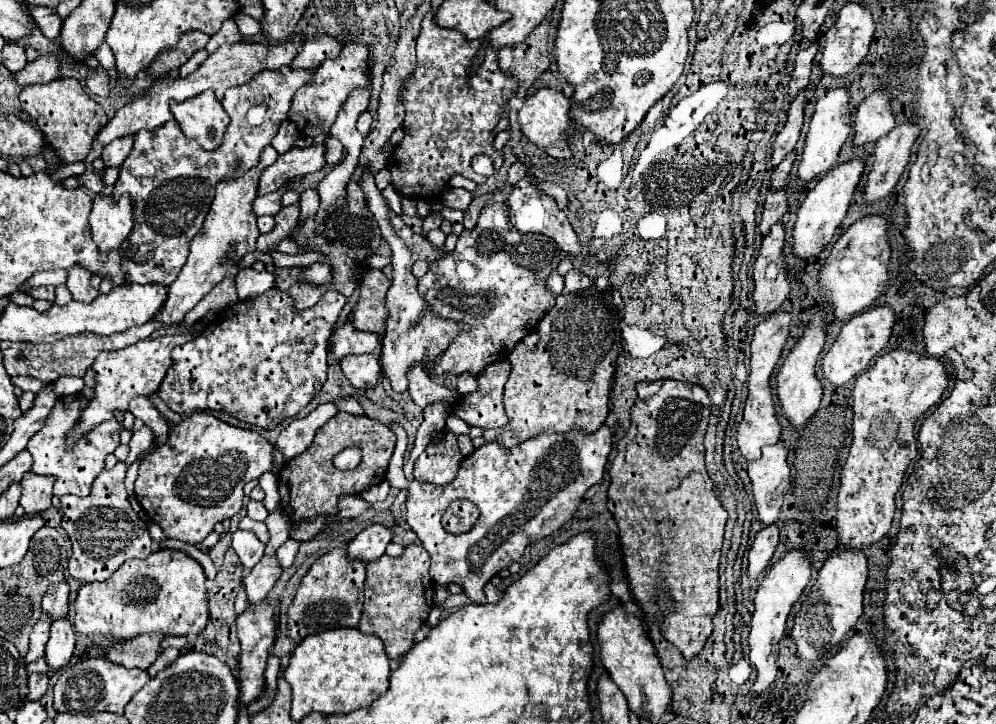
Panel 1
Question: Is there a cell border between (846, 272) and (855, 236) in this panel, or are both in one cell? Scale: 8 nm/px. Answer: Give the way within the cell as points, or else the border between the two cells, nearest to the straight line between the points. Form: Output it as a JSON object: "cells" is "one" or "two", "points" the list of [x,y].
{"cells":"one","points":[[854,263]]}

